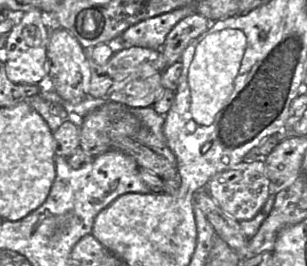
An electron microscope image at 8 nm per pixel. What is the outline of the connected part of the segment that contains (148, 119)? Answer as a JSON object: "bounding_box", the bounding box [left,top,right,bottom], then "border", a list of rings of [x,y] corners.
{"bounding_box":[130,106,165,154],"border":[[[152,106],[130,108],[130,110],[143,126],[142,132],[137,137],[137,142],[149,147],[157,154],[162,154],[163,144],[165,144],[163,133],[165,116],[159,115]]]}

